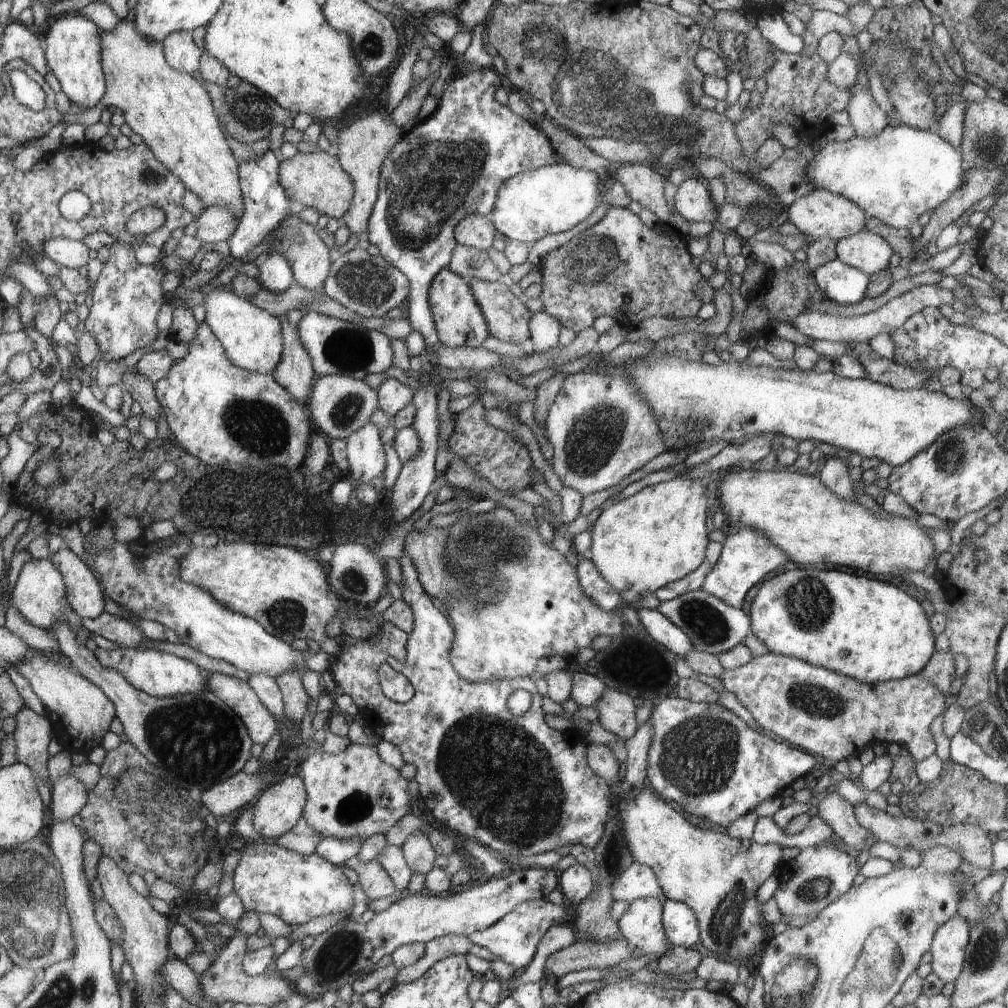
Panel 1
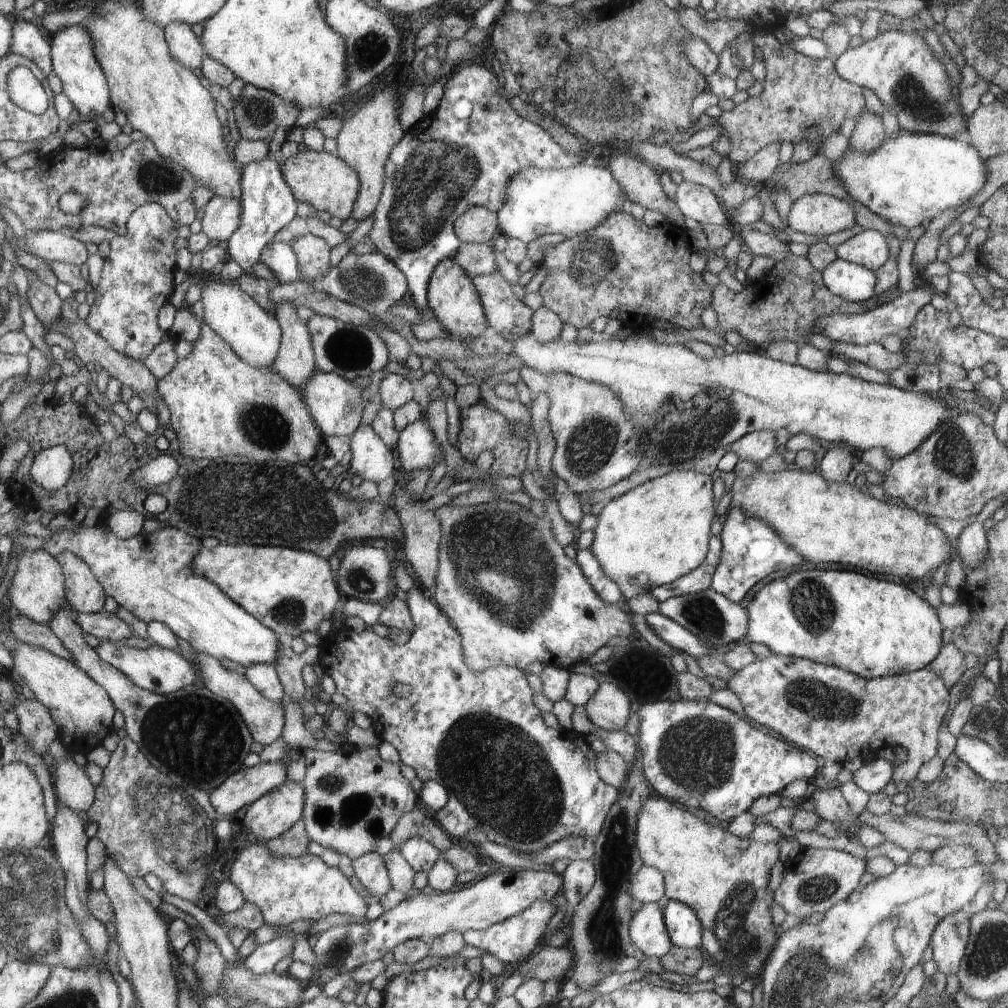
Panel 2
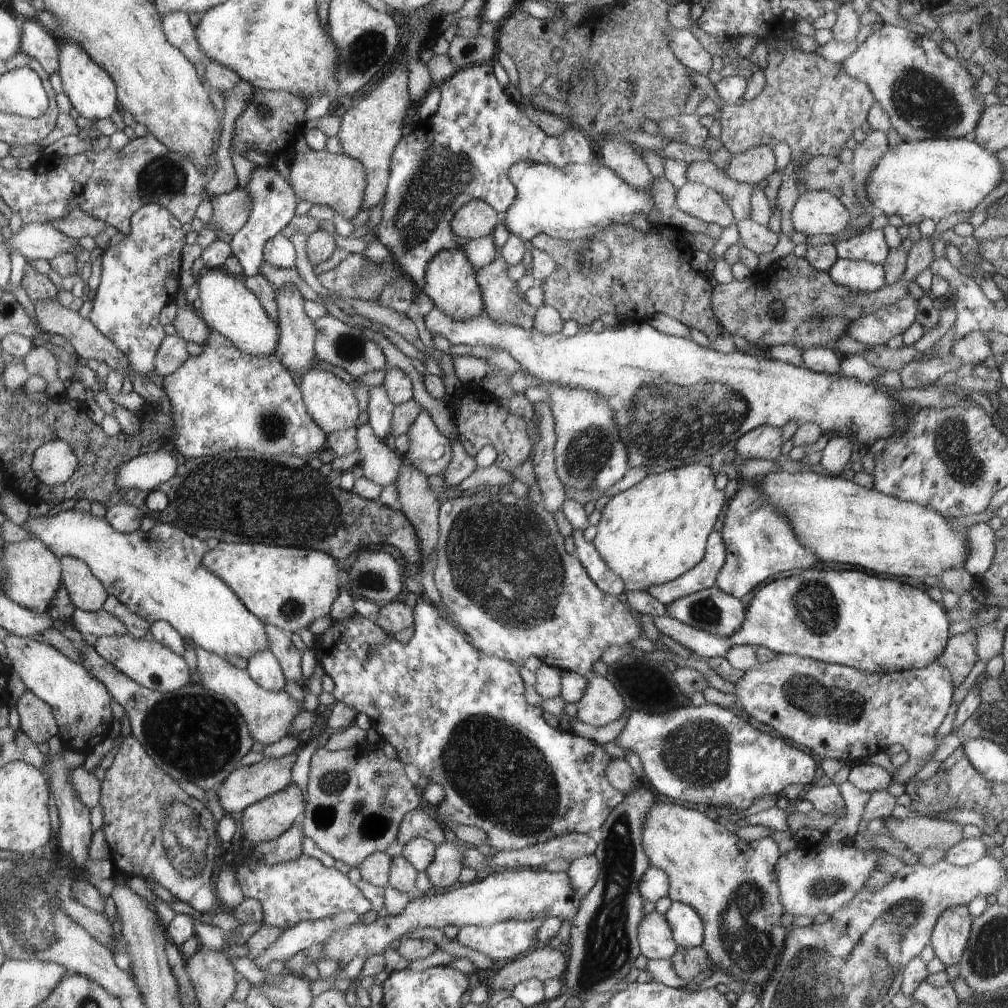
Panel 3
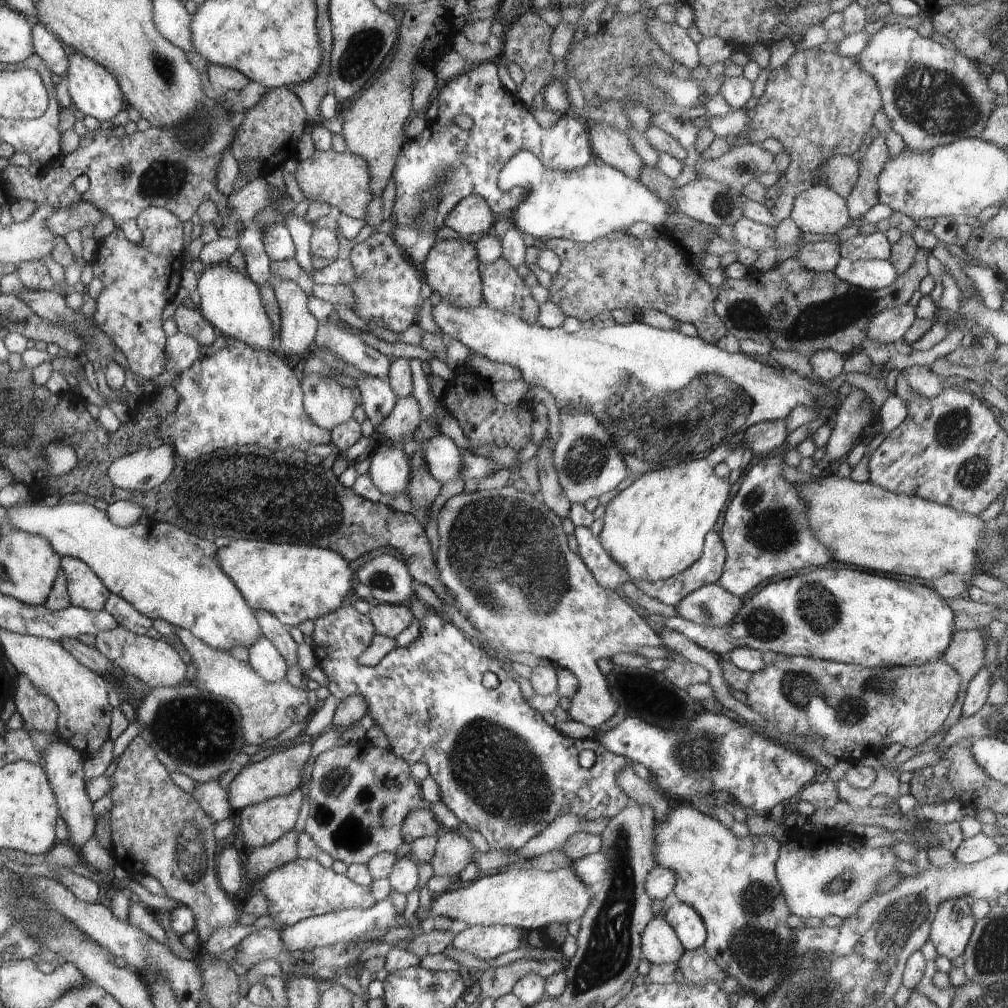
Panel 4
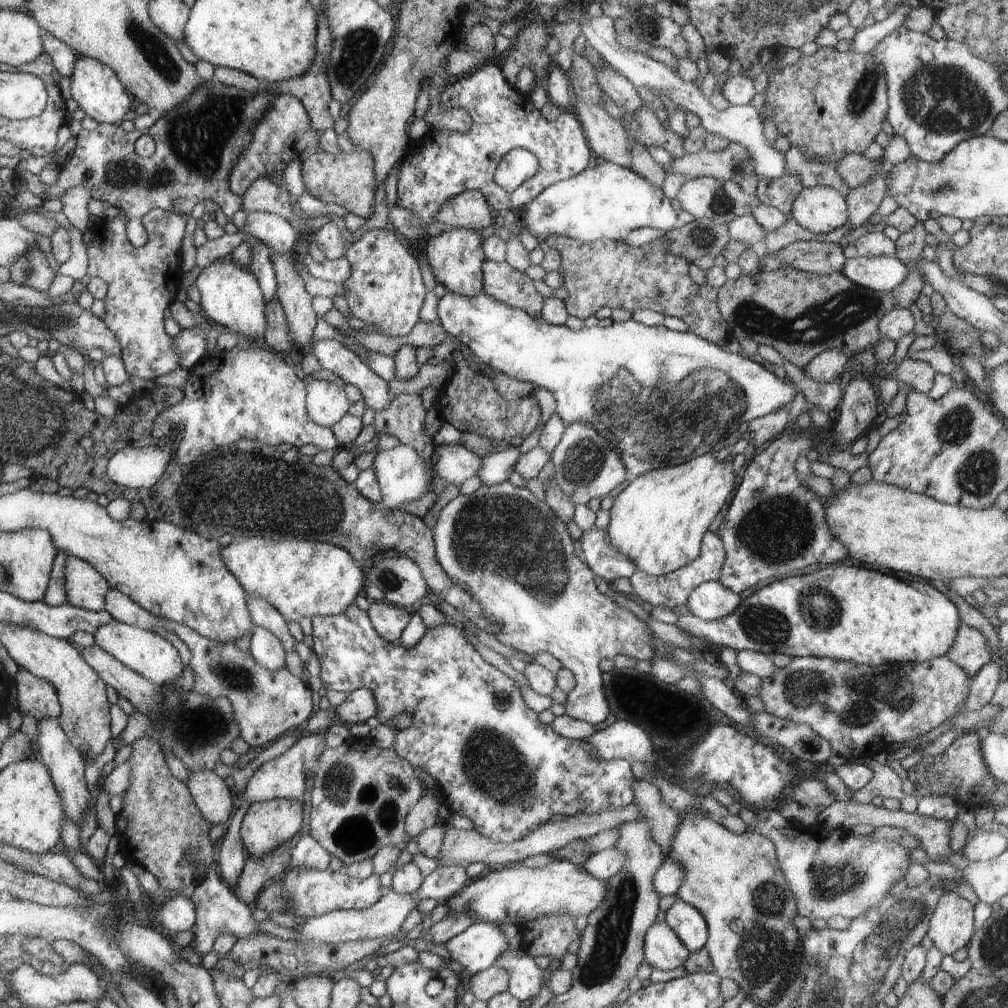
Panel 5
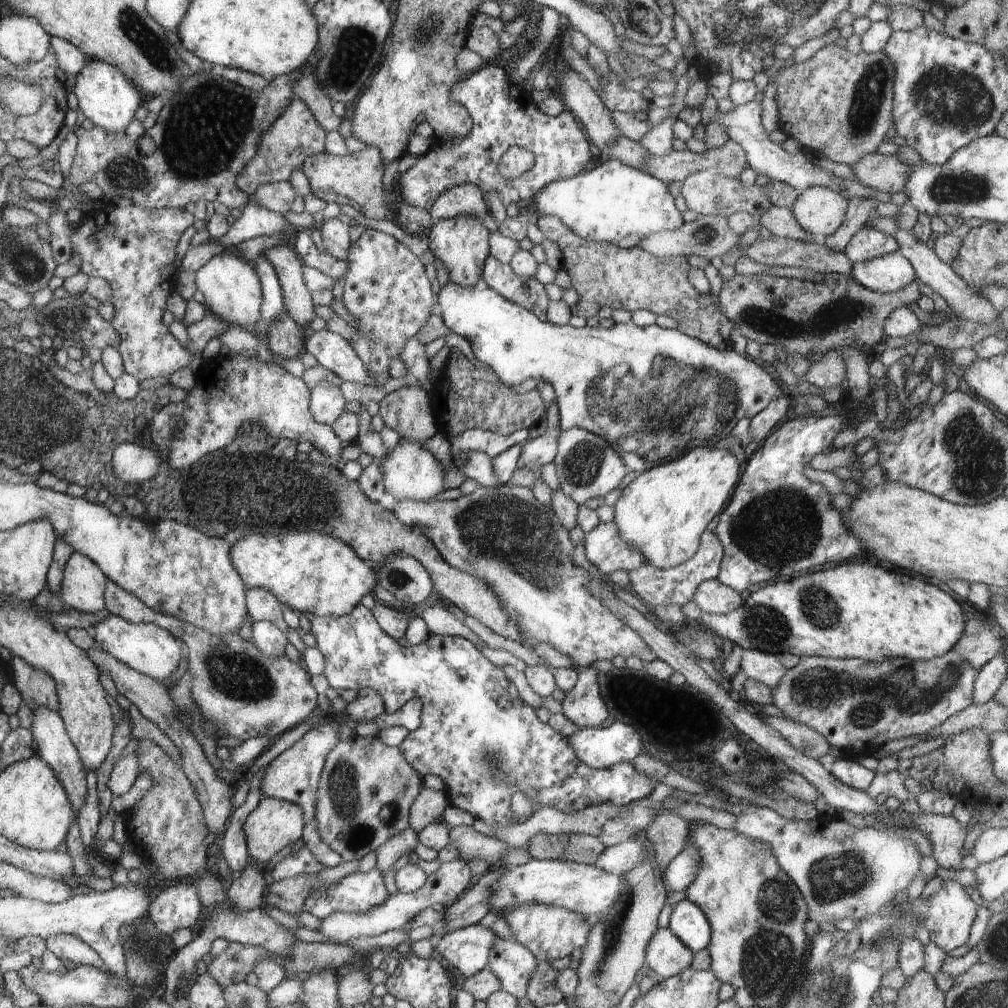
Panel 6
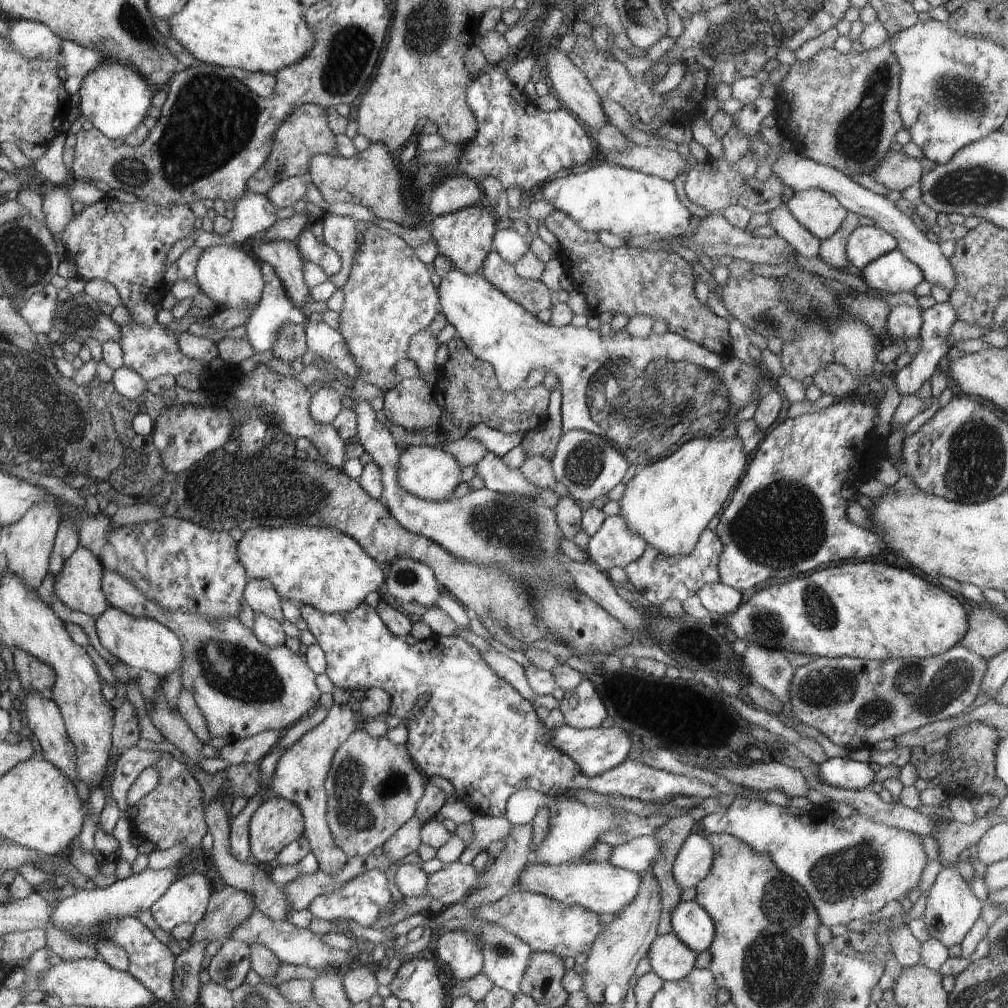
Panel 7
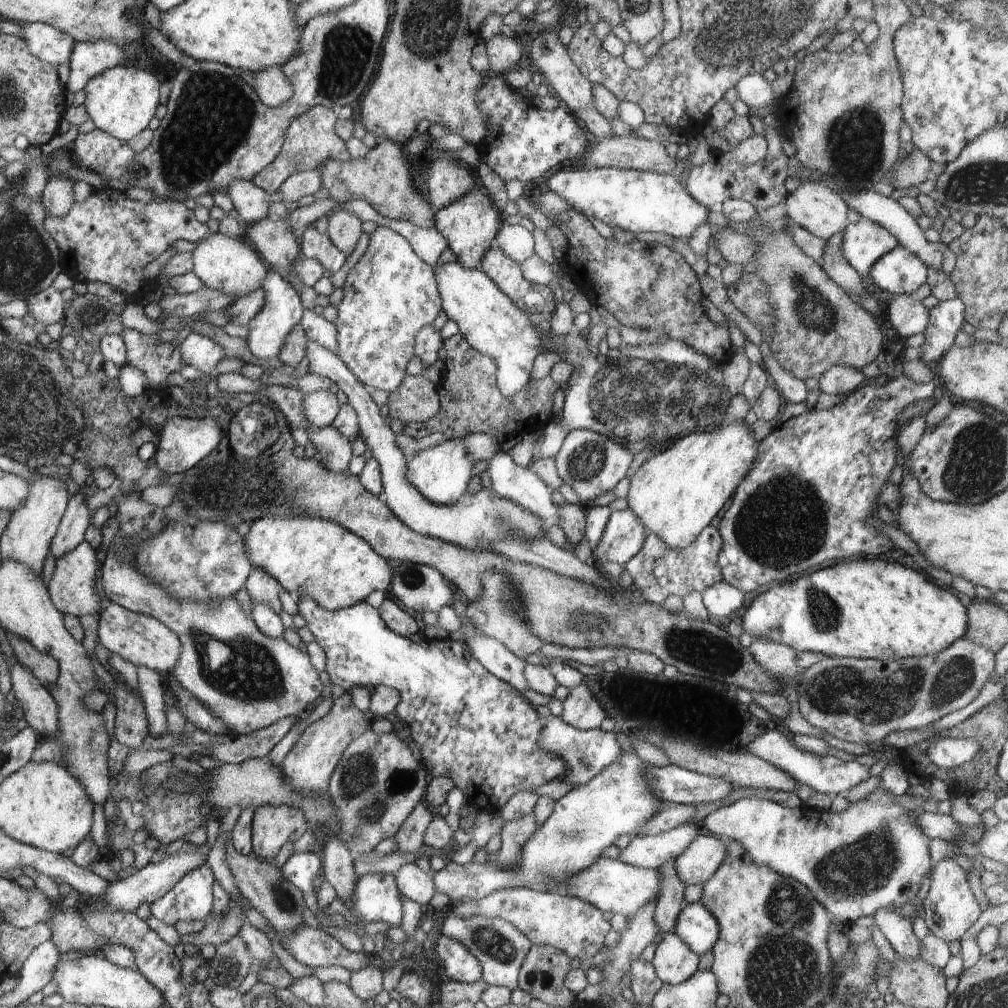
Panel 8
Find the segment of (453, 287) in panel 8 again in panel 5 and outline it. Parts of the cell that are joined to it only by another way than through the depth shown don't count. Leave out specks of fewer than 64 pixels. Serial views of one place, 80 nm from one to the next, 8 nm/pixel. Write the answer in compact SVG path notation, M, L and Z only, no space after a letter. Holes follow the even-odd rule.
M450 291L446 292L438 301L437 314L442 328L449 335L452 334L454 338L468 346L479 362L484 362L484 364L492 367L495 371L500 371L519 381L526 381L535 387L540 386L540 388L546 388L546 390L552 392L552 396L556 400L555 411L562 417L562 420L565 420L566 425L574 421L588 421L598 432L602 433L602 436L606 437L606 440L609 440L614 450L622 457L624 466L630 471L630 474L636 474L637 476L652 469L681 465L691 458L712 452L712 448L720 440L724 440L730 434L736 433L740 424L749 423L758 417L765 417L786 405L790 406L799 391L798 385L792 379L787 376L779 378L776 374L768 371L759 360L750 358L742 352L728 353L718 345L704 340L694 333L673 331L664 326L649 327L633 319L621 323L614 321L610 326L606 327L596 325L587 328L583 326L575 331L566 326L566 324L551 325L542 319L535 319L527 312L506 306L483 292L478 293L475 297L463 297Z

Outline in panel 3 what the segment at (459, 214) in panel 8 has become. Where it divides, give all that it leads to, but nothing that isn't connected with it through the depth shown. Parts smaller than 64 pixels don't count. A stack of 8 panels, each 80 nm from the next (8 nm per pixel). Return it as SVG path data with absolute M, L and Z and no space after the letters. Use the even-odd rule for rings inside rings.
M461 248L442 251L431 261L425 276L423 293L437 309L447 313L455 321L470 321L483 312L483 298L476 280L476 270Z

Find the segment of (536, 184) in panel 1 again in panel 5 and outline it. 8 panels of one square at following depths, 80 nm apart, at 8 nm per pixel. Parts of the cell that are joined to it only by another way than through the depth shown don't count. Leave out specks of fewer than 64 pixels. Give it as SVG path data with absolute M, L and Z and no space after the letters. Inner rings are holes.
M512 148L502 157L493 179L499 187L510 191L534 177L539 168L539 160L533 152L526 148ZM601 160L594 168L586 167L576 176L555 182L542 189L538 196L523 206L524 216L521 223L526 227L529 235L536 240L546 240L552 235L560 235L583 243L593 243L602 239L624 241L626 234L640 227L656 228L665 232L677 227L678 211L674 210L661 188L651 185L638 173L622 168L610 161Z

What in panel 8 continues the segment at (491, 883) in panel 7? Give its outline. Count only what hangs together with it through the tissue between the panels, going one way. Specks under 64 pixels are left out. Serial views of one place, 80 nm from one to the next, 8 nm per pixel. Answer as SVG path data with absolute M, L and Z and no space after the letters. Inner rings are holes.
M534 810L518 820L505 821L502 824L502 848L493 857L498 866L510 868L510 864L518 866L518 854L522 852L522 844L531 840L532 834L538 829Z

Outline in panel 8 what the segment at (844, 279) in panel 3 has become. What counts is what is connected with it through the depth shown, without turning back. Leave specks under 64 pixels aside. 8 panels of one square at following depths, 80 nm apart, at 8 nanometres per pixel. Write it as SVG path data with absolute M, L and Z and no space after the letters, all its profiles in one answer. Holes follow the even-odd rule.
M898 245L872 265L867 280L890 294L914 295L927 282L928 271L917 256Z

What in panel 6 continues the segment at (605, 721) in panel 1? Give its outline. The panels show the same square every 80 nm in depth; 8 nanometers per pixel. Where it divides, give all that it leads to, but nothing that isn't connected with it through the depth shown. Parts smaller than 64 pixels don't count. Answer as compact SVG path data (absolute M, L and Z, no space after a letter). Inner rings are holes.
M505 483L496 488L478 486L472 494L462 495L456 500L403 500L397 502L393 512L406 525L418 528L433 541L445 560L454 568L470 572L484 580L496 598L506 606L506 614L512 616L522 630L520 644L530 650L536 644L546 642L556 650L566 654L576 664L577 684L566 693L562 701L562 714L572 724L579 727L600 727L609 712L602 700L598 686L599 672L594 668L596 660L605 660L616 655L636 656L643 662L651 662L655 655L644 640L626 622L616 616L600 600L596 600L588 590L589 573L576 566L573 560L574 544L569 531L560 524L551 506L544 506L536 500L532 489Z

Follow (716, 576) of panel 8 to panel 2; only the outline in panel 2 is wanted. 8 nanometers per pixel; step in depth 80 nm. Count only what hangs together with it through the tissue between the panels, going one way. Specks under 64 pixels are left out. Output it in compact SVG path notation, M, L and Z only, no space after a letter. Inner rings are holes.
M711 536L709 551L702 564L692 572L677 578L673 583L653 588L649 593L659 602L664 602L678 595L699 593L709 588L711 578L721 561L722 543L721 538Z

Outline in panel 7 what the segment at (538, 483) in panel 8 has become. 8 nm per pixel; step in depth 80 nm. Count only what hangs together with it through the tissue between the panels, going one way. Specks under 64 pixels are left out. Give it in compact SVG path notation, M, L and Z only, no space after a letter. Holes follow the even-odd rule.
M488 452L478 464L476 475L482 476L484 487L500 494L518 494L536 502L542 501L538 487L530 482L520 468L508 468L502 457Z

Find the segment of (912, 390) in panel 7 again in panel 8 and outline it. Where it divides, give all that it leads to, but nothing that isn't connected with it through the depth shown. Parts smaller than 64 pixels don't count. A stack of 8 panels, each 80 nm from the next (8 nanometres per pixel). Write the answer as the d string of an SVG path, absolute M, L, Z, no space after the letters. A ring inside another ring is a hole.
M958 298L940 301L929 309L929 323L922 332L925 340L922 343L920 359L936 362L952 346L954 338L961 329L964 320L965 306ZM897 368L896 374L890 375L890 381L885 385L877 385L873 381L871 384L855 390L848 394L844 400L836 404L833 408L815 409L799 416L798 418L791 418L787 421L779 422L775 429L763 438L757 446L758 454L754 459L752 468L748 474L742 479L738 488L734 491L734 495L728 503L728 507L721 513L719 534L722 540L722 549L718 556L718 567L721 569L723 581L728 585L738 588L744 593L757 590L760 586L766 586L770 582L778 580L784 581L794 574L806 572L813 566L818 566L826 560L847 560L854 557L862 556L878 556L886 550L892 548L892 542L885 536L882 536L875 528L867 525L865 519L873 514L873 509L879 500L877 499L880 488L889 481L889 476L892 468L896 466L895 447L897 446L897 437L902 427L895 422L898 413L911 402L916 400L924 400L930 398L934 394L934 383L929 381L927 383L919 383L912 378L909 378L903 372L899 372Z

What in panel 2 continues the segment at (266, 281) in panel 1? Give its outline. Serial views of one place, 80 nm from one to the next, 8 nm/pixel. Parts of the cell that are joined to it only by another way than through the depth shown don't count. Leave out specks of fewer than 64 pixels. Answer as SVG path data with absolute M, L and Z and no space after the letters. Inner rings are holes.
M269 243L262 252L260 262L277 276L278 285L299 280L299 260L290 243Z

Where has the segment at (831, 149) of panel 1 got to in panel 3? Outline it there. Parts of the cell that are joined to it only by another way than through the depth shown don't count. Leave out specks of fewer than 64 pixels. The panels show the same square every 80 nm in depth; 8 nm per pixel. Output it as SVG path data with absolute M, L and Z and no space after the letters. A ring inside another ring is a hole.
M964 138L903 140L891 146L886 154L880 157L865 184L865 193L871 208L879 210L888 217L899 216L905 224L918 225L925 218L938 222L954 212L961 213L974 208L1002 183L1002 177L1003 166L997 156L976 141L968 141Z

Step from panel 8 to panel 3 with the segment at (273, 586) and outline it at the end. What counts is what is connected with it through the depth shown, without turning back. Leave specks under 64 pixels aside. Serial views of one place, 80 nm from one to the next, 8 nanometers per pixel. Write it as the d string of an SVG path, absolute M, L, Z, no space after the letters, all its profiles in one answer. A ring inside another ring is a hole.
M266 625L266 630L270 636L269 649L278 659L287 682L304 685L305 680L300 667L301 654L290 640L291 632L274 625Z

